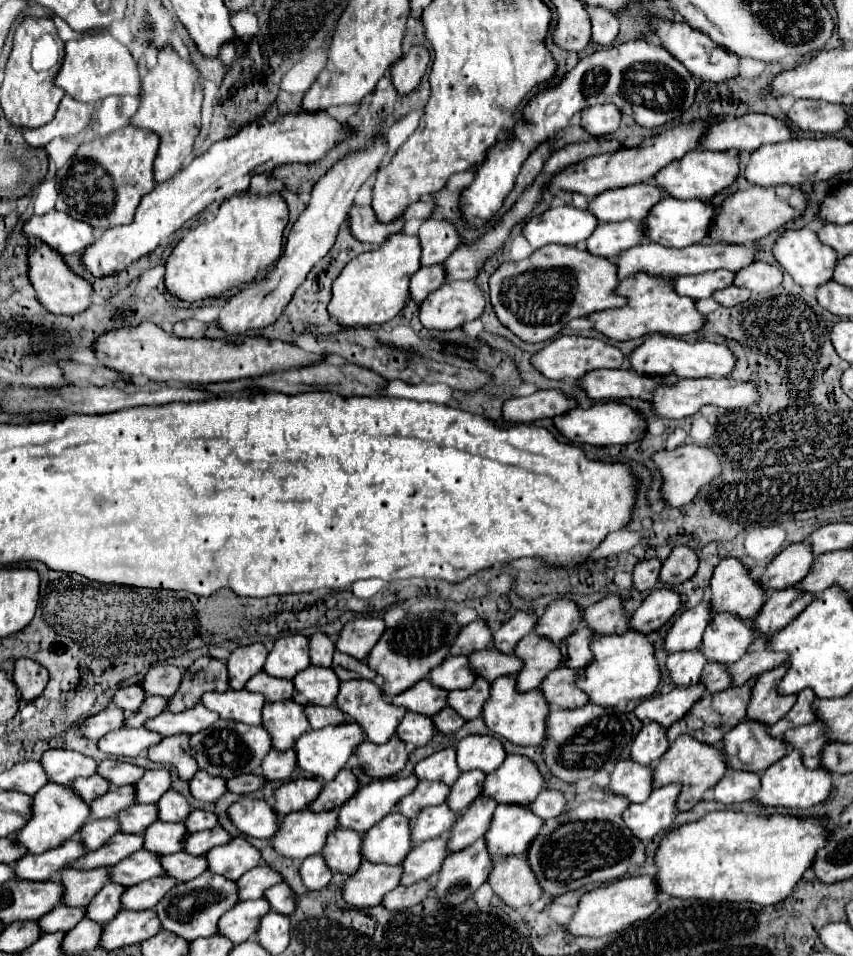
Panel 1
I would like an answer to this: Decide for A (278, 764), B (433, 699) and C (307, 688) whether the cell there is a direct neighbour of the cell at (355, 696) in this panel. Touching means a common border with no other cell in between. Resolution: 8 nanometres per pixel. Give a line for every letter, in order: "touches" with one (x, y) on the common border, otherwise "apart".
A: apart
B: touches (396, 705)
C: touches (337, 692)

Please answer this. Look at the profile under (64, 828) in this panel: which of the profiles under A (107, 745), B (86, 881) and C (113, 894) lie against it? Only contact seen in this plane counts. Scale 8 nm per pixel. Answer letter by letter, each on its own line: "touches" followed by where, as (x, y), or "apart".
A: apart
B: apart
C: apart

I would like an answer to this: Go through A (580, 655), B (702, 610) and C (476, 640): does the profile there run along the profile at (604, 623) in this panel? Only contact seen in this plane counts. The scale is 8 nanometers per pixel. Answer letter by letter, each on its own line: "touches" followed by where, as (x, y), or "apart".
A: touches (588, 628)
B: apart
C: apart

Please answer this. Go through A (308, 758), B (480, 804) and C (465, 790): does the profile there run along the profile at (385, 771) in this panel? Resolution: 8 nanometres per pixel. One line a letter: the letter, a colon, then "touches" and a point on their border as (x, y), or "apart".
A: touches (357, 746)
B: apart
C: apart

